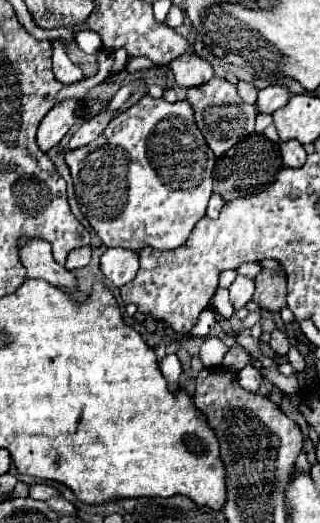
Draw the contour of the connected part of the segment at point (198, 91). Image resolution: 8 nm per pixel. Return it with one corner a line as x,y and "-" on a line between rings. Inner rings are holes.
213,77
209,83
201,85
201,87
193,87
187,89
187,101
191,103
193,111
195,111
195,121
199,131
203,133
207,145
211,147
211,151
215,155
225,153
227,149
231,149
237,141
241,141
245,135
253,133
255,127
255,117
257,111
253,105
245,105
241,101
241,97
237,95
235,85
227,83
225,79

